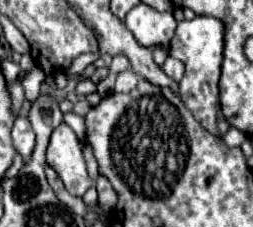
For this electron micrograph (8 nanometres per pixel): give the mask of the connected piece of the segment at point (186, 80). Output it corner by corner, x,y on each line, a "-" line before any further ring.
195,16
193,20
183,20
177,24
177,32
171,40
169,54
185,64
185,76
179,82
179,96
185,106
193,112
195,120
209,130
213,136
221,138
217,130
217,110
219,110
219,74
223,60
223,24
213,16

